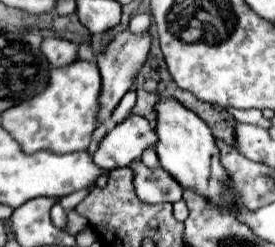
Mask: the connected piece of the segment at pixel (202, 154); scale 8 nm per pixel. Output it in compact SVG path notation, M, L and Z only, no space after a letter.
M161 98L155 104L157 112L157 156L161 166L183 186L193 188L195 192L211 198L215 204L231 204L233 202L233 190L231 182L227 178L227 172L221 168L219 162L219 148L215 146L215 138L209 130L209 126L191 110L187 110L179 100L175 98Z

